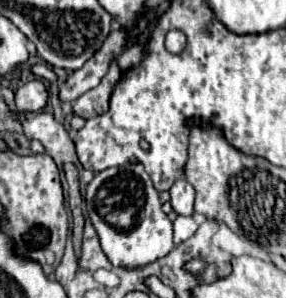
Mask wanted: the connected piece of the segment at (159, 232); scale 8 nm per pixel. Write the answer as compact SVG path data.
M141 165L111 167L93 177L87 185L87 213L97 229L101 247L115 267L137 269L149 265L175 249L173 225L161 211L159 193Z

